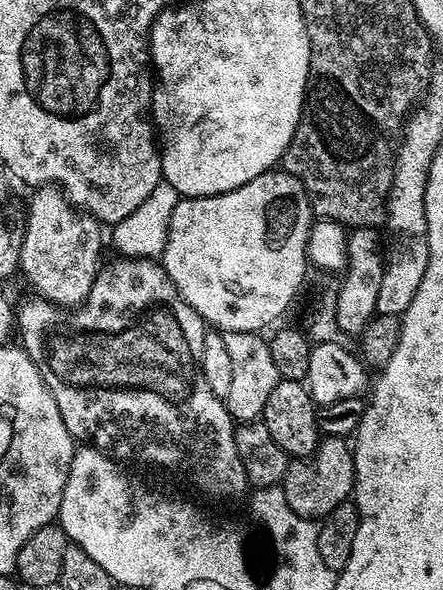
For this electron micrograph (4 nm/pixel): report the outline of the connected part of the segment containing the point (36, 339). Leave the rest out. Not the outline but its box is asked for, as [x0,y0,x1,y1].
[17,257,249,499]

